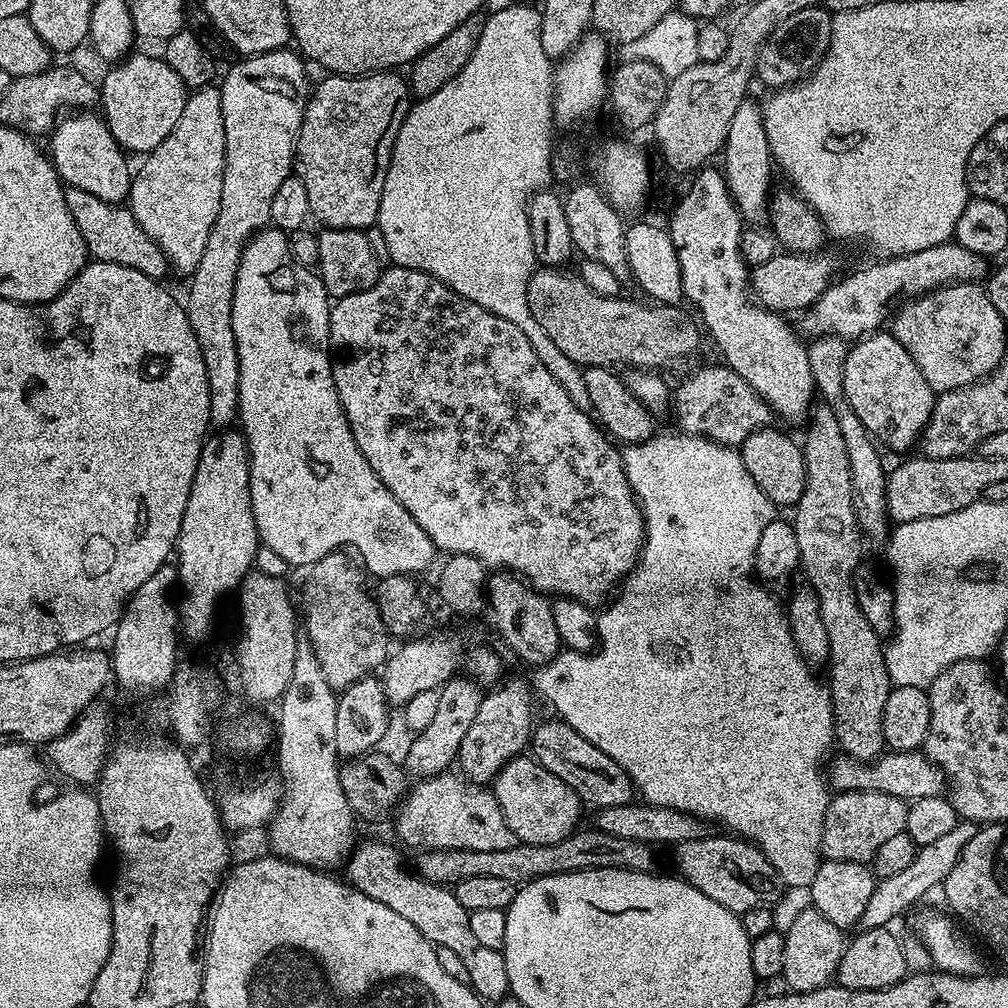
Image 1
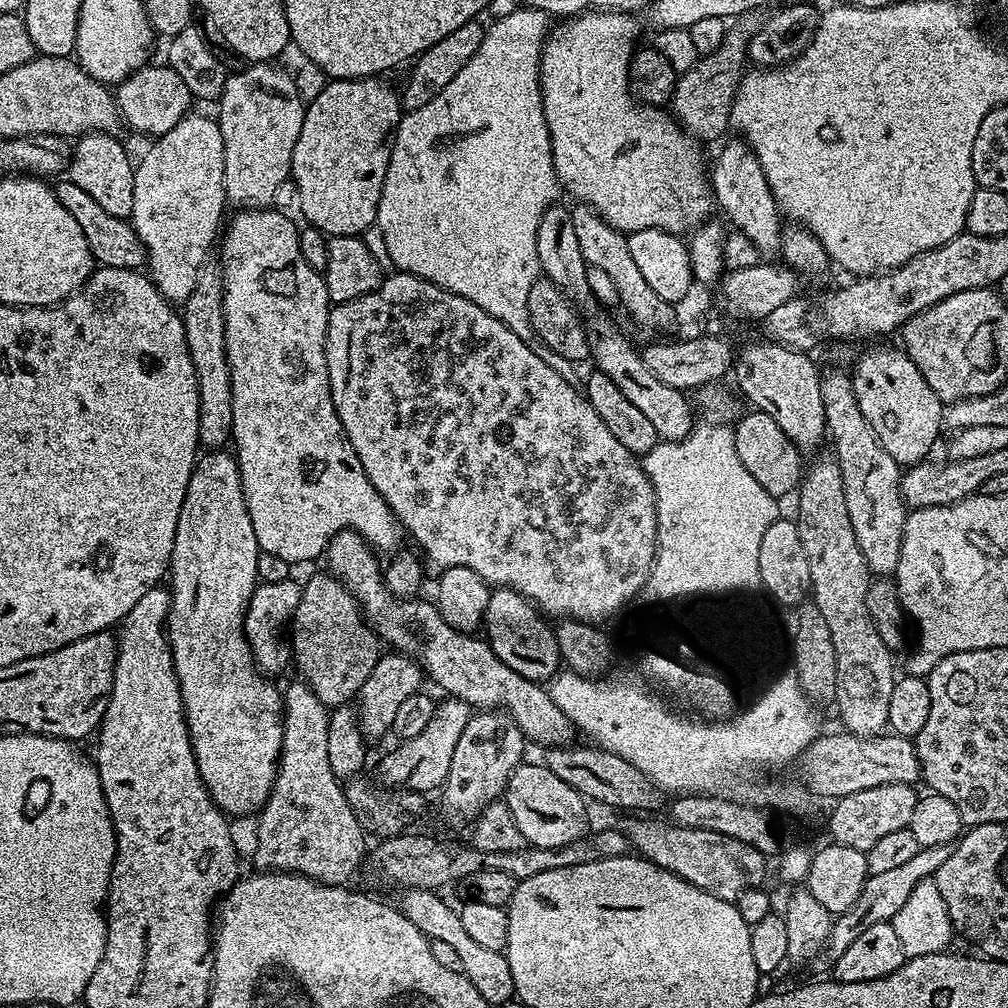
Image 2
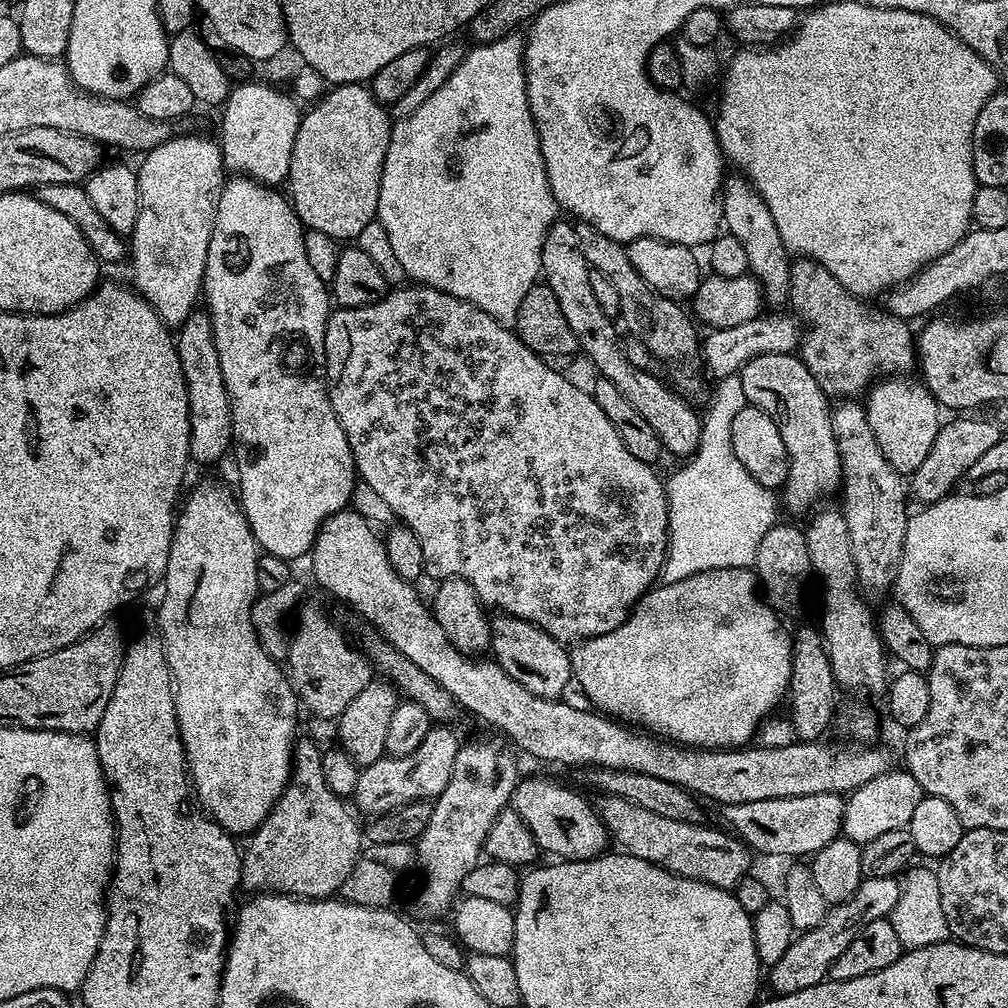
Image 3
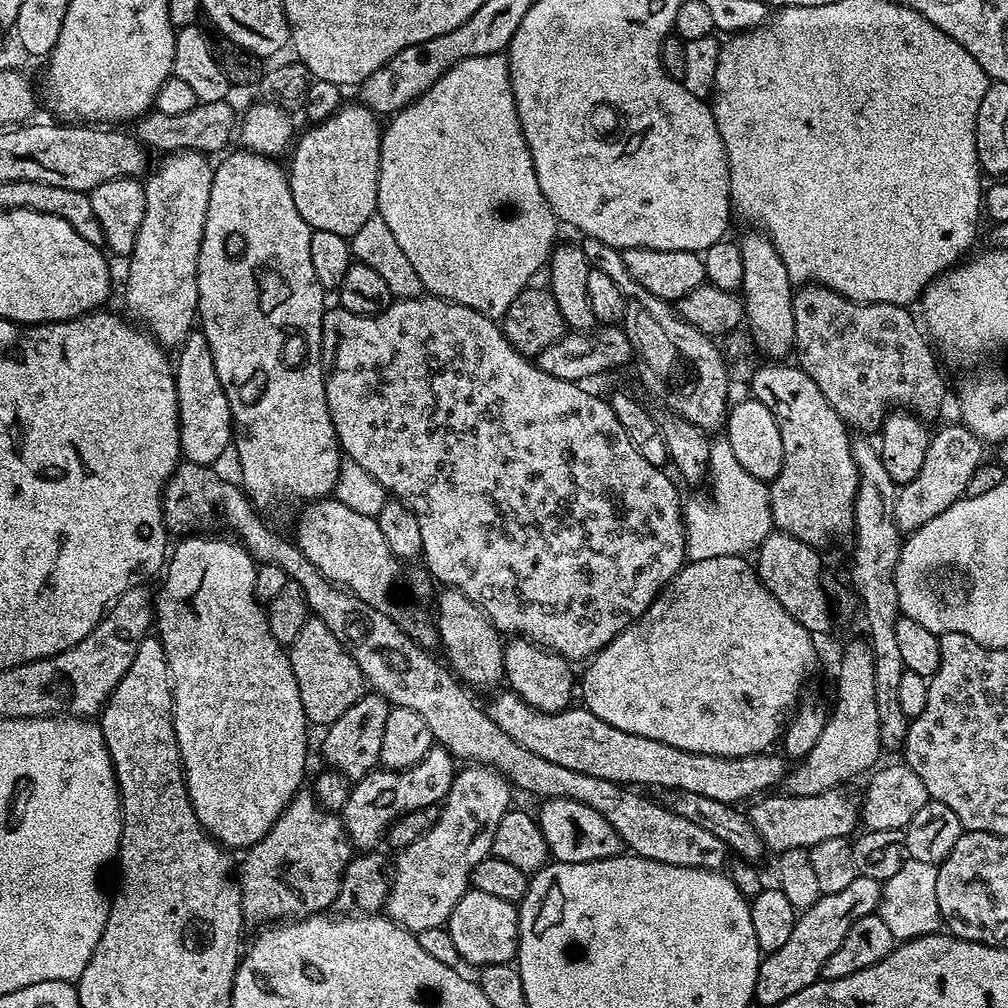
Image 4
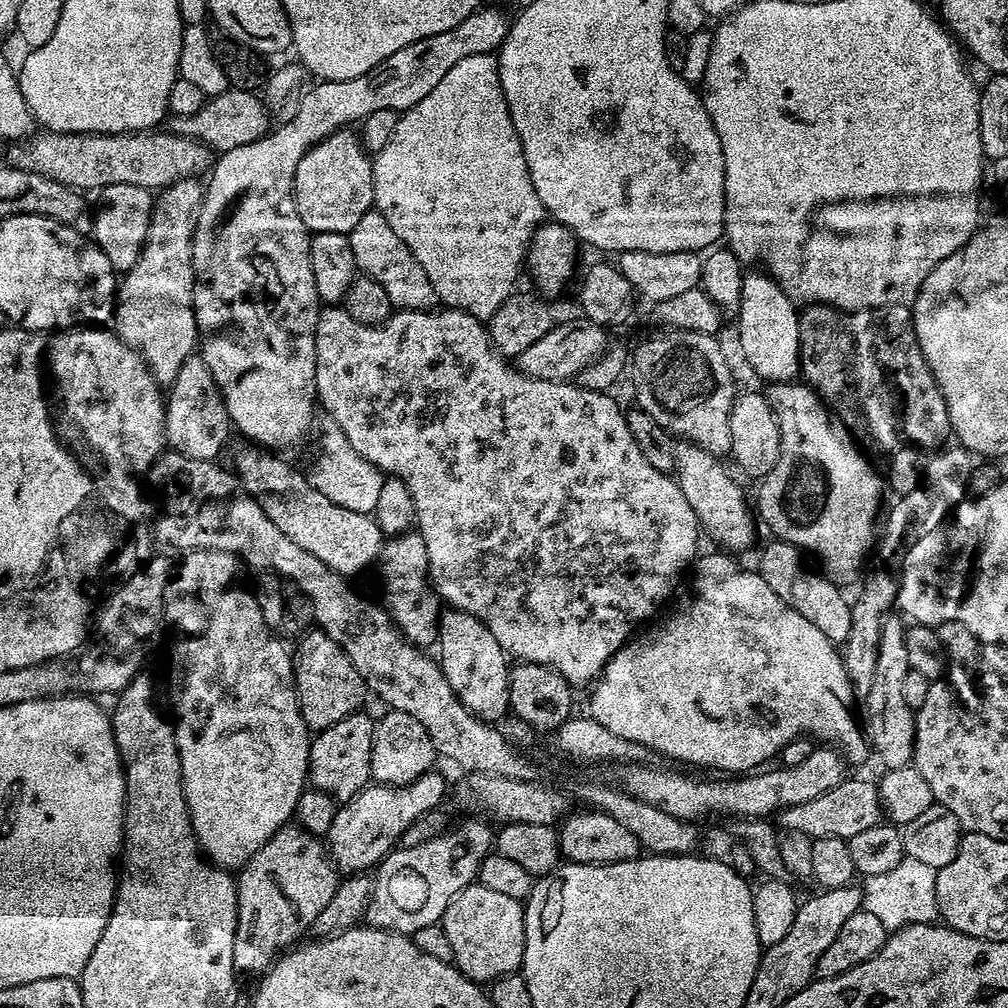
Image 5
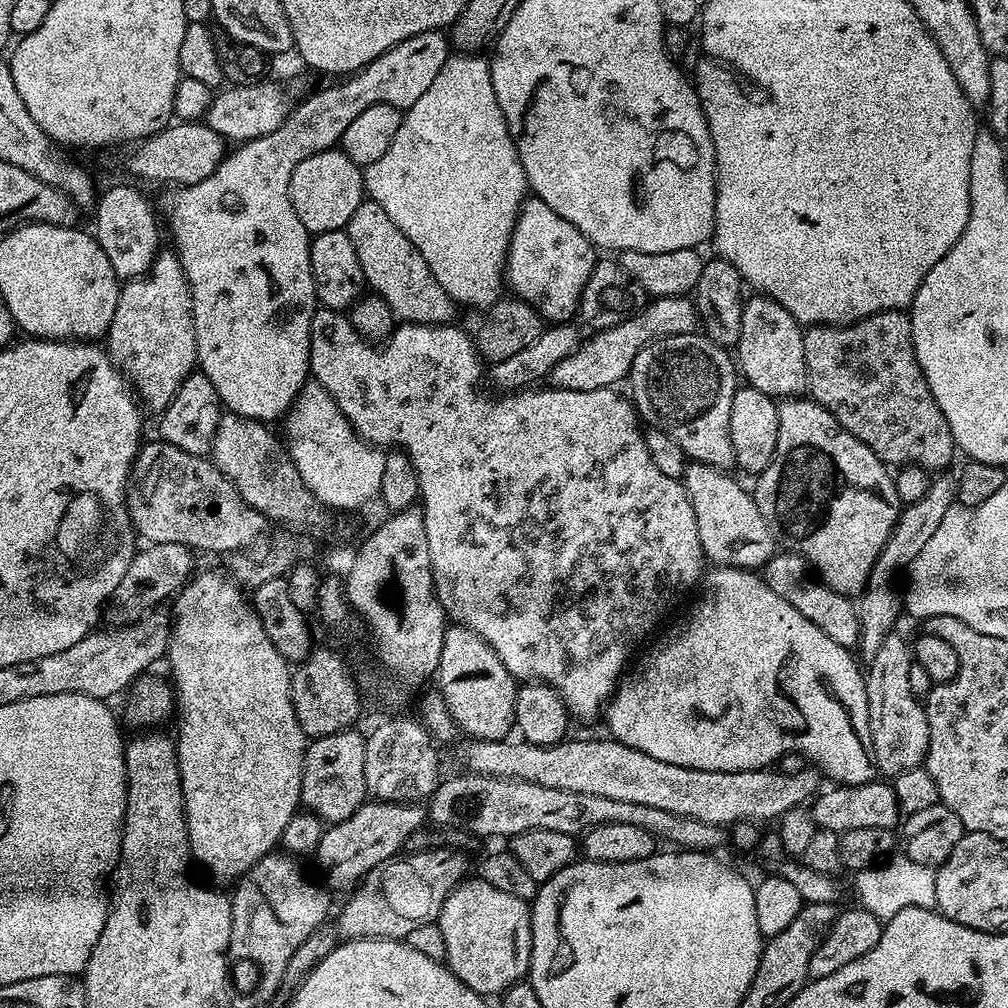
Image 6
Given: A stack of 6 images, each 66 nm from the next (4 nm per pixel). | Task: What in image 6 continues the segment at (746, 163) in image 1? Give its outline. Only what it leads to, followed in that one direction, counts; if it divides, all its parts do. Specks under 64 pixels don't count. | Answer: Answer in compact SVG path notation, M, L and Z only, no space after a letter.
M752 294L744 301L742 334L734 345L738 372L751 387L773 398L796 398L807 389L806 354L802 354L804 328L778 302L763 294Z

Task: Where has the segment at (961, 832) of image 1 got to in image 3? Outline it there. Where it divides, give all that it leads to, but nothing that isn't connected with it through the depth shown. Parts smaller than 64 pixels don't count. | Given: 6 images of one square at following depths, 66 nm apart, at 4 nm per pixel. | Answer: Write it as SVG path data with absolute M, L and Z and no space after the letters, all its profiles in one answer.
M870 876L861 880L858 890L854 890L850 899L831 905L827 909L827 916L816 928L801 931L793 939L790 950L786 950L786 954L782 954L778 962L771 964L766 972L767 987L769 984L775 995L785 996L798 990L806 990L806 986L823 984L829 979L828 971L834 958L838 958L838 954L842 954L842 950L846 950L846 946L854 942L856 933L864 927L866 921L882 920L890 916L899 900L900 888L901 881L894 876Z

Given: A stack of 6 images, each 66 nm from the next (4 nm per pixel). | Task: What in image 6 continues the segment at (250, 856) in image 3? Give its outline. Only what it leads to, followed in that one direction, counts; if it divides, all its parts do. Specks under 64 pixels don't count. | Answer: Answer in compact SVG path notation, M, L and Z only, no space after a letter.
M273 850L254 862L254 866L235 881L236 889L230 892L232 921L228 956L232 960L249 960L258 966L260 977L250 993L250 999L256 1004L268 1004L278 996L286 962L290 962L294 950L298 950L333 911L329 889L319 888L300 864L297 857Z

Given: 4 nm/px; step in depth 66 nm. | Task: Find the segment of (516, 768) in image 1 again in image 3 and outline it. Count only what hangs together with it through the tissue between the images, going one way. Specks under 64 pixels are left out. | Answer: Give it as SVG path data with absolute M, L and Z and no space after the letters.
M540 776L529 780L521 779L512 796L516 812L526 822L530 834L534 834L536 844L545 853L553 852L553 857L564 860L590 860L599 856L610 844L606 826L600 821L600 813L592 808L572 788L563 788L560 784L551 784Z

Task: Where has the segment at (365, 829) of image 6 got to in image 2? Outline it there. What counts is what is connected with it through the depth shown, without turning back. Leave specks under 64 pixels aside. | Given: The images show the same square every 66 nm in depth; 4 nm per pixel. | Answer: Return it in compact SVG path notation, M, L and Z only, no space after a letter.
M455 698L441 699L436 706L434 718L430 718L430 722L426 726L426 730L422 730L422 734L418 734L418 738L410 738L403 742L397 743L397 748L393 752L388 752L380 760L380 776L385 785L391 786L393 789L408 789L411 792L420 792L423 794L431 794L430 792L443 789L446 778L450 774L450 758L454 758L454 750L458 747L458 738L462 738L462 730L466 730L466 722L470 722L470 718L474 714L472 705L467 704L464 700Z

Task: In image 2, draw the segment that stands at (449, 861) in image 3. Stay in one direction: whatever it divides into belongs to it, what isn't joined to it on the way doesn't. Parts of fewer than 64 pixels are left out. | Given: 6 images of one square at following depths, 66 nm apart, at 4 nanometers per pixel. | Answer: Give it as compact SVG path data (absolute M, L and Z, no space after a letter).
M480 710L466 722L454 758L450 758L450 774L446 778L440 808L448 820L475 821L487 804L501 799L510 774L525 759L526 741L516 719L503 710Z

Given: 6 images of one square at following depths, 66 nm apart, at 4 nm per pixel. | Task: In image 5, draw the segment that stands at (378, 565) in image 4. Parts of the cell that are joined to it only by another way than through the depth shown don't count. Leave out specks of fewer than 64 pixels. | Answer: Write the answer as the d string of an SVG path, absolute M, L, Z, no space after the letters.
M244 442L236 452L234 471L240 477L243 488L255 496L262 510L266 510L266 518L270 518L270 522L274 522L286 538L302 546L302 550L310 550L314 558L326 562L326 566L330 566L330 570L339 576L353 578L359 572L366 571L372 563L373 567L386 543L386 537L375 519L366 513L355 513L335 505L314 488L304 472L300 473L280 456L283 455L251 442Z

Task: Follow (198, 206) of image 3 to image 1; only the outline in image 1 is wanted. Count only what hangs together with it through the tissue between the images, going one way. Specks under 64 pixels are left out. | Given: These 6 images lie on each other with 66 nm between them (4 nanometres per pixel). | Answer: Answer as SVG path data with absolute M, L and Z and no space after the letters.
M209 86L207 88L197 88L189 95L186 106L182 110L182 118L178 118L178 126L174 126L174 130L170 130L168 137L153 152L147 153L143 157L144 165L140 169L138 167L135 169L132 178L132 189L128 192L127 203L132 209L134 218L138 218L138 226L142 226L142 230L146 230L146 234L150 234L150 238L166 254L173 273L184 272L184 274L191 274L198 266L198 262L202 262L202 250L206 250L206 238L210 238L214 218L218 218L218 210L222 206L222 178L224 177L225 154L226 130L222 126L222 98L220 97L219 87Z

